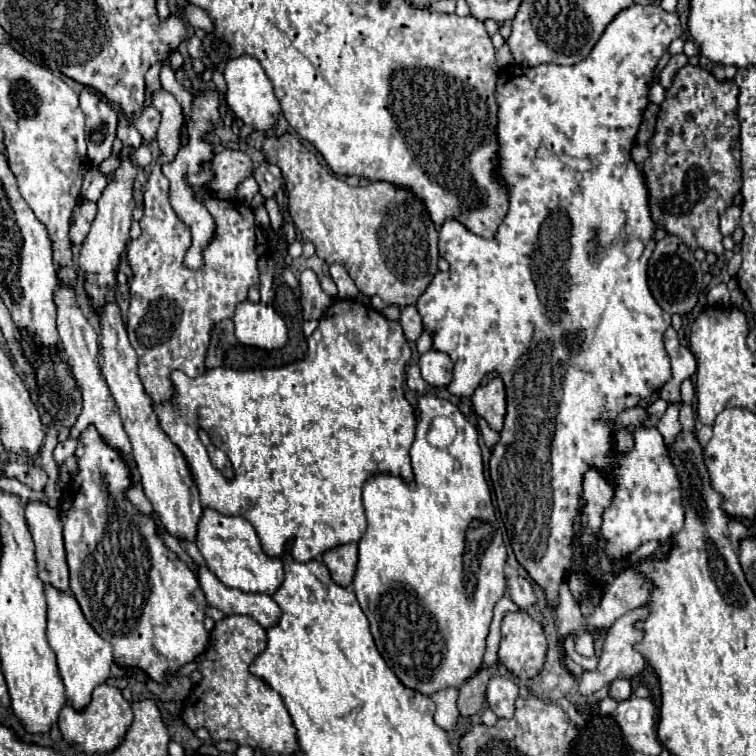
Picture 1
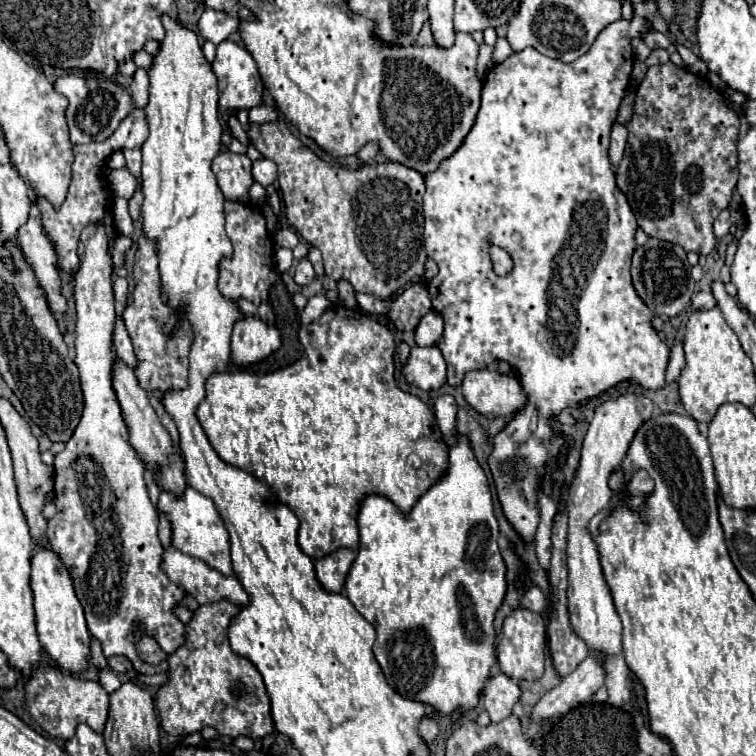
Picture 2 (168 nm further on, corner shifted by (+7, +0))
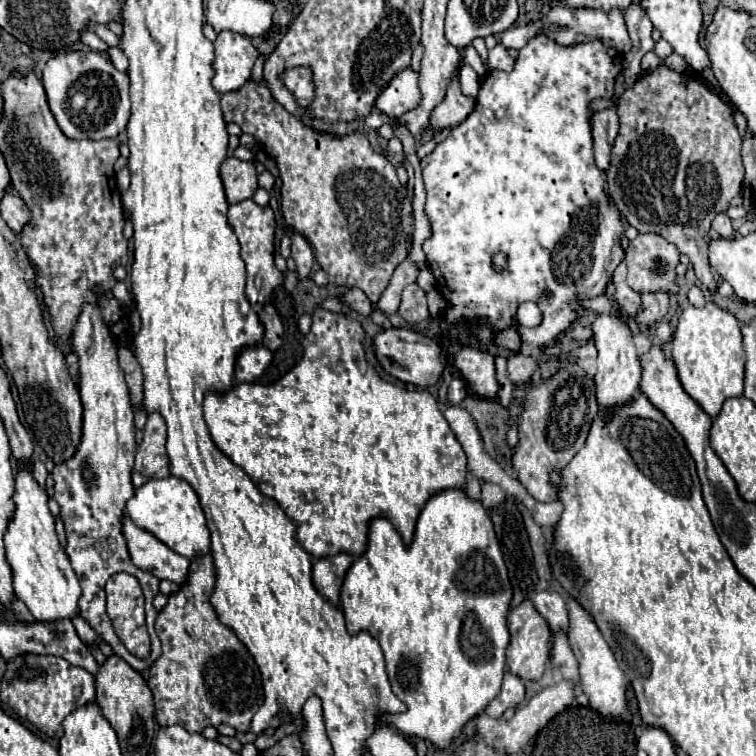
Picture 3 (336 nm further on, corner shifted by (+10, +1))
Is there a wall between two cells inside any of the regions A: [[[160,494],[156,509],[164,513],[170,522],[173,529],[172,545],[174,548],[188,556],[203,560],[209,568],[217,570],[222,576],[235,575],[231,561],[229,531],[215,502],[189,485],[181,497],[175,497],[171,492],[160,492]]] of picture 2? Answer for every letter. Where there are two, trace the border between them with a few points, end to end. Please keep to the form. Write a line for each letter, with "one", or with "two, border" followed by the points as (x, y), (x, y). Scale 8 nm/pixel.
A: one

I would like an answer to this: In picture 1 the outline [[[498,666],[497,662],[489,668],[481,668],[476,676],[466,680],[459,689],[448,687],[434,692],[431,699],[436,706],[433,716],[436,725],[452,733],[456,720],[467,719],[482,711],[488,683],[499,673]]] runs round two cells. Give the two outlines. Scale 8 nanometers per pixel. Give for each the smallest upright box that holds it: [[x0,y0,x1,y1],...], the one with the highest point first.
[[457,662,499,719],[431,687,461,732]]

